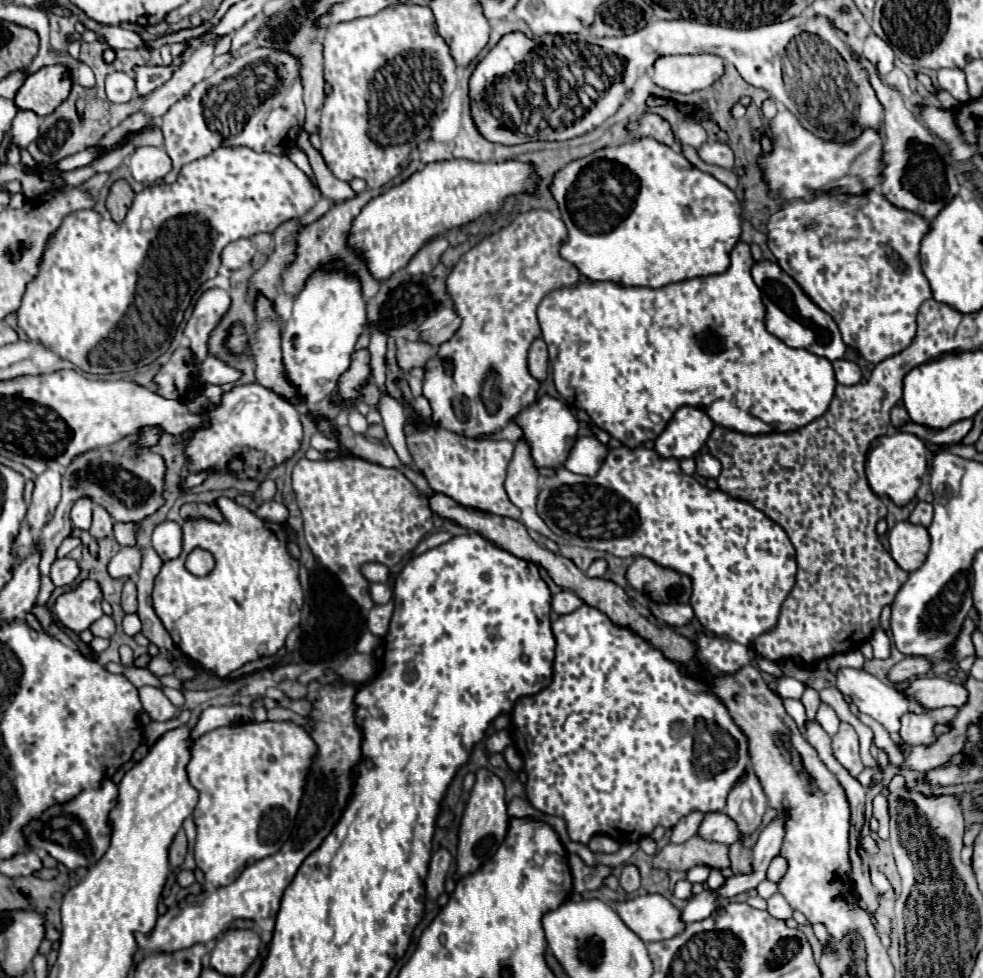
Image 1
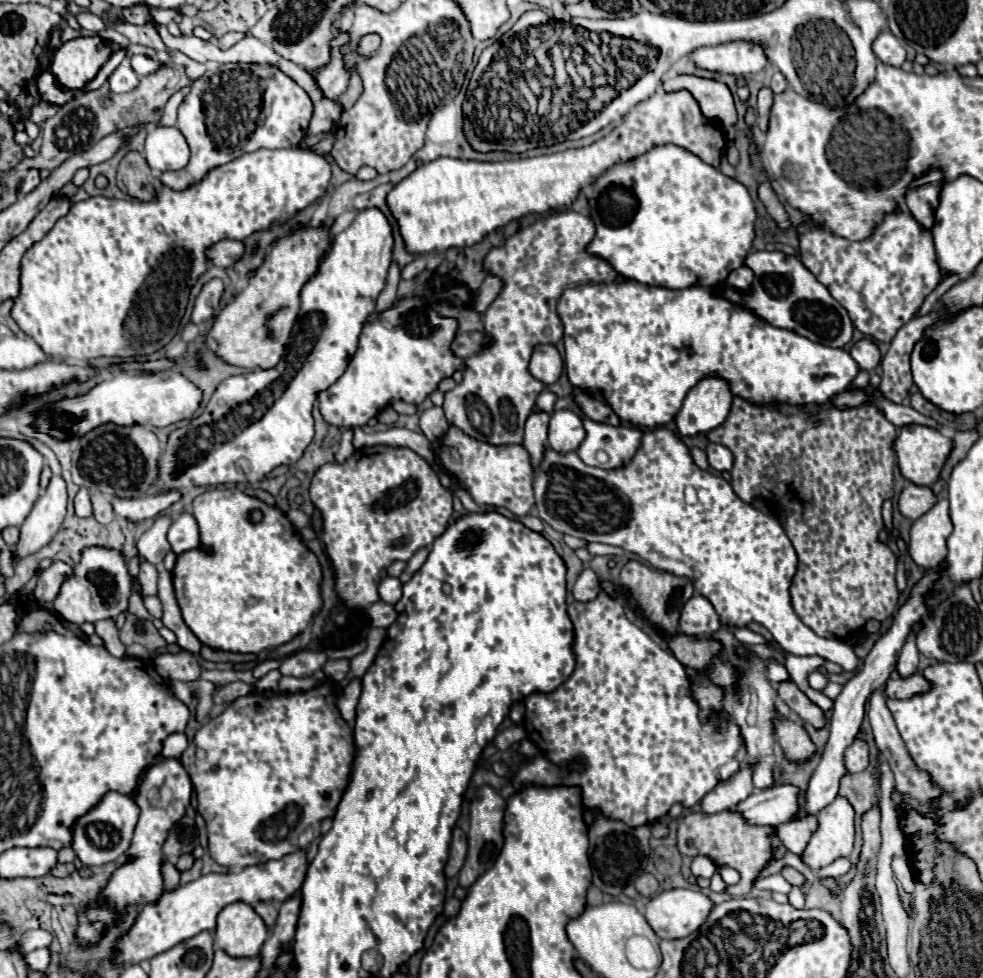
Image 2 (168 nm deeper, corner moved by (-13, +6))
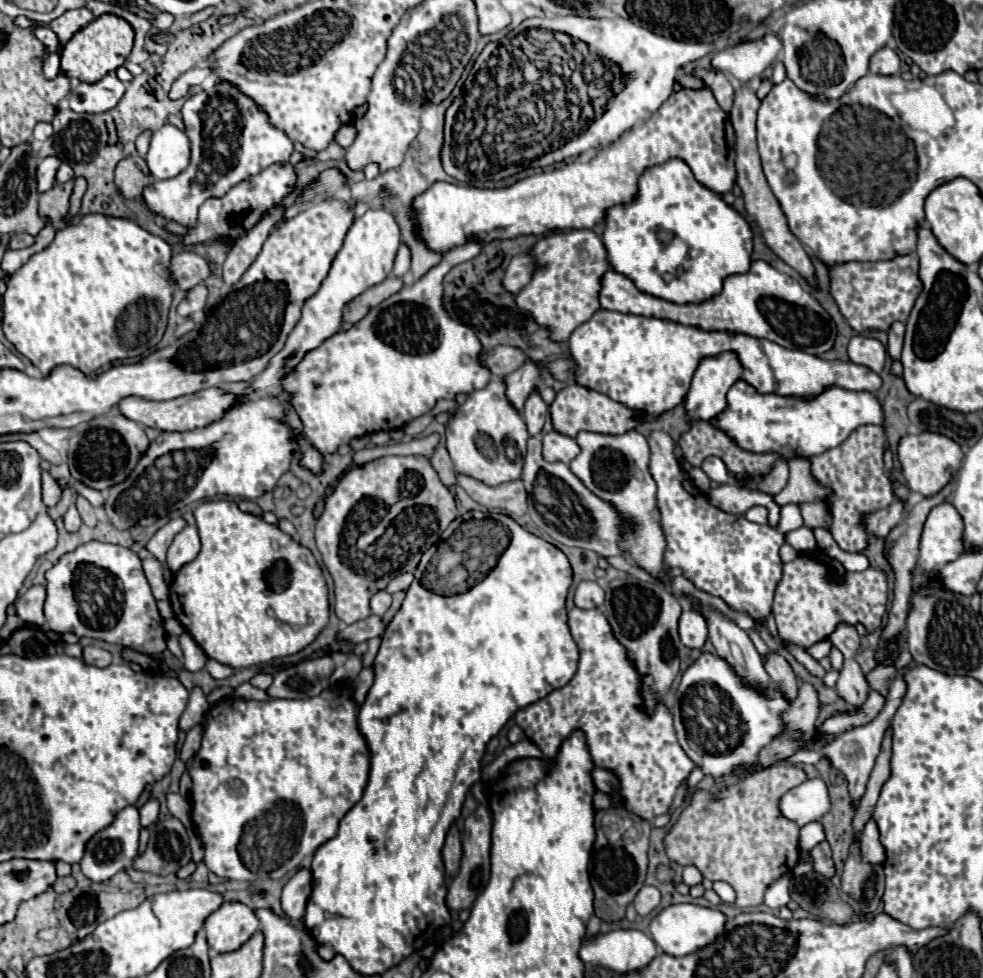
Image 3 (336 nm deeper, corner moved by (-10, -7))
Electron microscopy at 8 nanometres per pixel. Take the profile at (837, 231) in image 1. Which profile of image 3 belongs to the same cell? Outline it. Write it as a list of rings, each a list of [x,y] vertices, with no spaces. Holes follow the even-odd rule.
[[[897,256],[897,260],[887,262],[849,262],[829,268],[831,276],[831,294],[849,322],[857,332],[863,330],[889,330],[889,326],[899,320],[905,322],[917,292],[921,292],[921,280],[917,276],[917,256]]]

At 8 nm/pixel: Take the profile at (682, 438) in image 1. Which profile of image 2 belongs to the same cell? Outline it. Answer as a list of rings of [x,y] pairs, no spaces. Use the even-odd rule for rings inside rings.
[[[702,379],[692,391],[688,391],[680,413],[676,415],[676,427],[682,437],[694,437],[716,429],[728,417],[732,405],[732,393],[724,379]]]

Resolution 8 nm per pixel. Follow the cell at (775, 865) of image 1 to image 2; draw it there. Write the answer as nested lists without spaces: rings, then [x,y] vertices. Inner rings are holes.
[[[808,815],[804,819],[794,819],[794,821],[788,821],[780,827],[776,827],[776,833],[778,833],[780,841],[784,843],[784,847],[798,857],[802,857],[812,831],[816,831],[816,815]]]

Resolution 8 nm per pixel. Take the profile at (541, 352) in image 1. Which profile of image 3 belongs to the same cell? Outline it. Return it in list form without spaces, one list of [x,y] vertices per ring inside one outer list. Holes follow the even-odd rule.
[[[525,362],[519,370],[515,370],[503,378],[505,396],[515,410],[519,410],[519,412],[523,410],[523,404],[525,404],[529,392],[533,392],[539,386],[539,374],[541,372],[535,362]]]

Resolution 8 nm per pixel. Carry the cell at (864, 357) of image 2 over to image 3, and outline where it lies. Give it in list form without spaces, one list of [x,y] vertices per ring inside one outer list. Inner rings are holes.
[[[857,334],[849,340],[847,350],[849,350],[849,358],[853,364],[863,364],[871,368],[873,372],[881,372],[885,366],[887,352],[885,352],[885,346],[877,338]]]

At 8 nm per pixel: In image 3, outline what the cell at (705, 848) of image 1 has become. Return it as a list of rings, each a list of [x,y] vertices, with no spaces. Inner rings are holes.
[[[775,764],[719,794],[695,790],[687,808],[663,838],[669,860],[681,866],[691,864],[705,878],[731,884],[737,892],[735,904],[739,908],[759,906],[765,890],[799,862],[799,826],[781,814],[779,800],[805,780],[807,774],[801,768]]]

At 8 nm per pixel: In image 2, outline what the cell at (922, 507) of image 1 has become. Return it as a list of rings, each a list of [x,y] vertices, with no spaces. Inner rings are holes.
[[[908,485],[902,493],[900,493],[900,501],[898,501],[898,507],[900,507],[900,513],[904,517],[910,517],[910,519],[918,519],[922,517],[924,513],[928,513],[938,501],[938,495],[930,489],[930,487],[920,487],[920,485]]]

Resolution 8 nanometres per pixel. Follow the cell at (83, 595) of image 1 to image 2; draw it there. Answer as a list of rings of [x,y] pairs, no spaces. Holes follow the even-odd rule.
[[[88,547],[82,551],[80,563],[74,565],[74,575],[60,587],[60,595],[54,601],[54,609],[66,621],[76,625],[82,625],[86,621],[96,623],[108,617],[114,619],[118,613],[128,609],[130,591],[132,591],[132,577],[128,575],[124,557],[112,549]]]

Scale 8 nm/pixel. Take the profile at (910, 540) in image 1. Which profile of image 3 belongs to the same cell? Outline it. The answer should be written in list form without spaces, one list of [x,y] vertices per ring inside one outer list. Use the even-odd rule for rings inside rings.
[[[951,502],[935,506],[923,528],[917,566],[927,572],[937,570],[955,560],[963,550],[963,520],[959,512]]]

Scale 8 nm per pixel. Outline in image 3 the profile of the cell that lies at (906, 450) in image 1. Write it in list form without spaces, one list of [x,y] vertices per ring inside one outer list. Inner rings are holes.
[[[921,432],[921,434],[907,434],[901,438],[899,442],[899,460],[901,460],[901,468],[907,480],[907,486],[913,492],[919,492],[923,496],[933,496],[937,494],[941,488],[947,486],[949,480],[953,480],[961,468],[961,446],[937,432]]]

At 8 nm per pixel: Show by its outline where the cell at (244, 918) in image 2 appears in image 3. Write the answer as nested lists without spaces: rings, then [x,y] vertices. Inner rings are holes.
[[[223,902],[205,918],[203,930],[215,952],[233,952],[259,930],[259,920],[249,906],[241,902]]]

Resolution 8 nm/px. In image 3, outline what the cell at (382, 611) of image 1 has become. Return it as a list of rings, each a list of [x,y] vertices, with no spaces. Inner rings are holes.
[[[371,614],[371,616],[365,618],[365,620],[359,620],[359,622],[355,622],[355,624],[349,624],[349,626],[345,626],[345,628],[341,628],[339,636],[341,636],[343,640],[349,640],[349,642],[353,642],[353,644],[359,644],[359,642],[365,642],[365,640],[369,640],[369,638],[381,636],[383,630],[385,630],[385,626],[383,626],[381,618]]]

